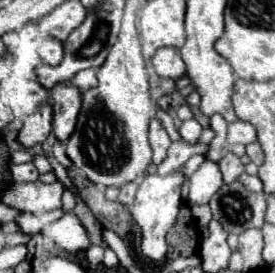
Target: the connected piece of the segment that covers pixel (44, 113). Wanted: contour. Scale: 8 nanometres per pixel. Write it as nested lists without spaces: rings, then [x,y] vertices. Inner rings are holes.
[[[51,103],[39,105],[39,109],[31,117],[27,117],[23,129],[19,131],[19,141],[25,147],[33,147],[37,143],[43,143],[51,133],[51,121],[53,121]]]

